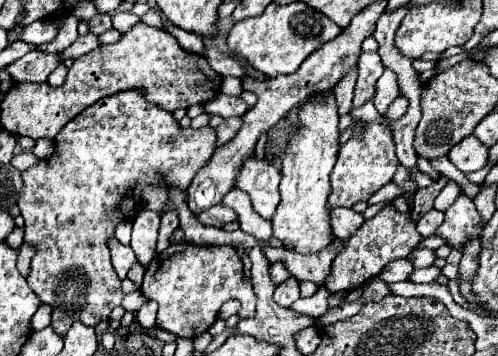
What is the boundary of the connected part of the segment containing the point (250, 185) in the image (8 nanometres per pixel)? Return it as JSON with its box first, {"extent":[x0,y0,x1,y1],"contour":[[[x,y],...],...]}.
{"extent":[233,156,281,220],"contour":[[[249,156],[239,168],[233,188],[247,192],[253,210],[271,220],[275,206],[279,206],[279,178],[281,174],[273,164]]]}

